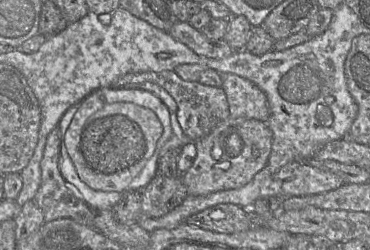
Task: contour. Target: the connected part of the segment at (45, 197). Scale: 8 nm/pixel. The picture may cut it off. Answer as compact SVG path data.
M58 128L47 136L40 162L41 182L33 199L43 214L44 222L71 219L78 224L93 227L94 211L75 197L59 170L60 138Z

